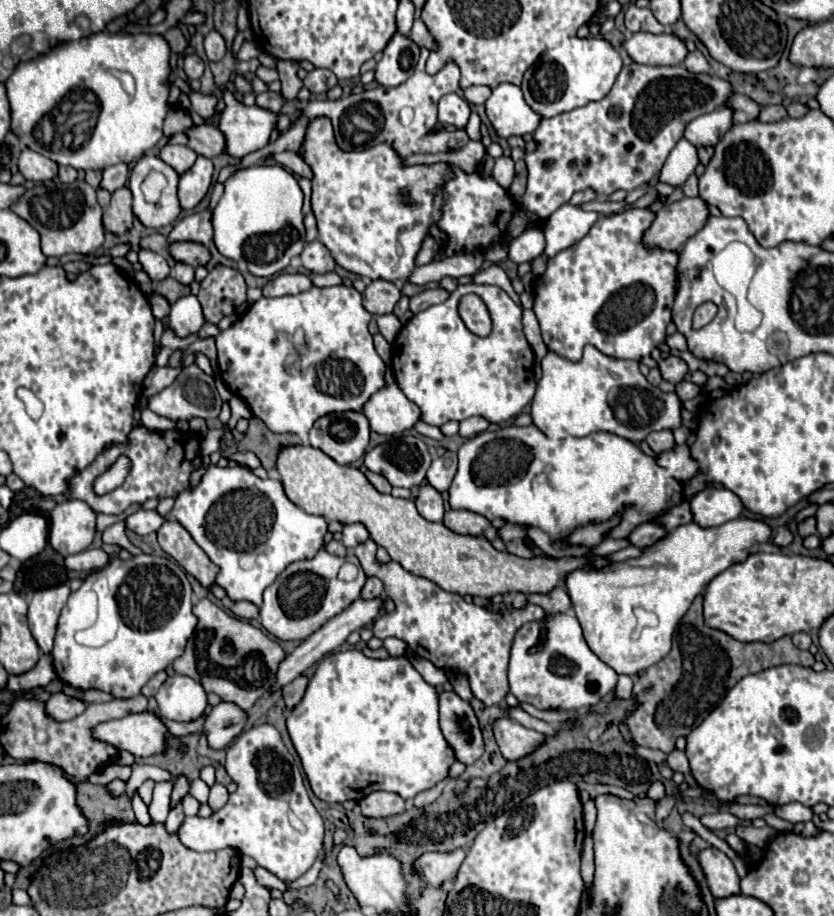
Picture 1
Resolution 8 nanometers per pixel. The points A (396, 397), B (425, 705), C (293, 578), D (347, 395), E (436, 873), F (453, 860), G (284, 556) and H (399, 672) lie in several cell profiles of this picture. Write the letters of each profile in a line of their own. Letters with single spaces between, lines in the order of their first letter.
A
B H
C
D
E F
G

